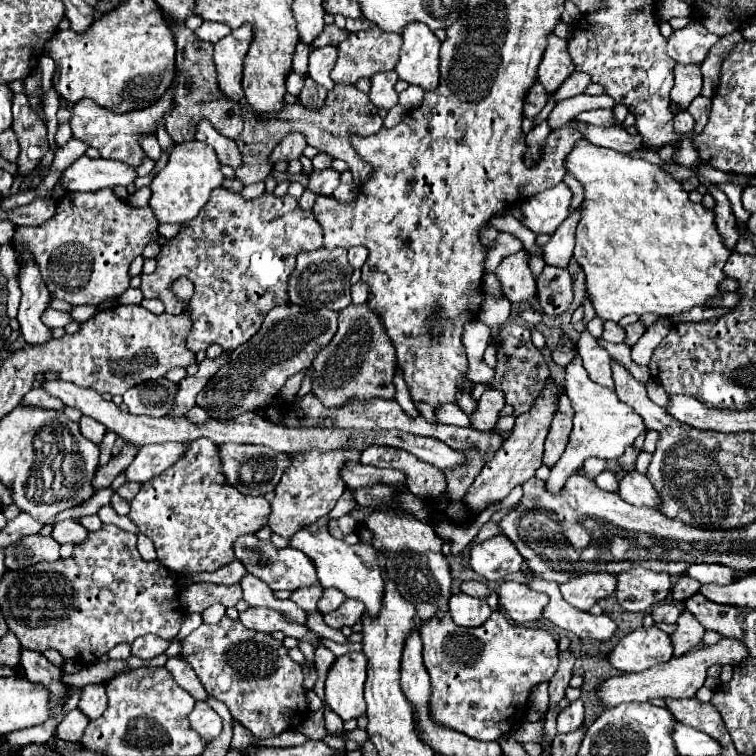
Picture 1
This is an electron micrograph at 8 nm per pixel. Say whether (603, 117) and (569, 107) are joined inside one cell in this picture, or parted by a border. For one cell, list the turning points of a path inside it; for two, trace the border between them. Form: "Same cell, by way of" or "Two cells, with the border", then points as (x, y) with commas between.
Two cells, with the border (574, 123), (576, 115), (578, 113), (581, 113), (582, 111), (599, 108), (612, 110)

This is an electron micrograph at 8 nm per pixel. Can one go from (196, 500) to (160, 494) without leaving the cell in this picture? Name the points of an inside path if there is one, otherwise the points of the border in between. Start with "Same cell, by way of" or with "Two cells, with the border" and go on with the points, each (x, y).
Same cell, by way of (161, 495)

